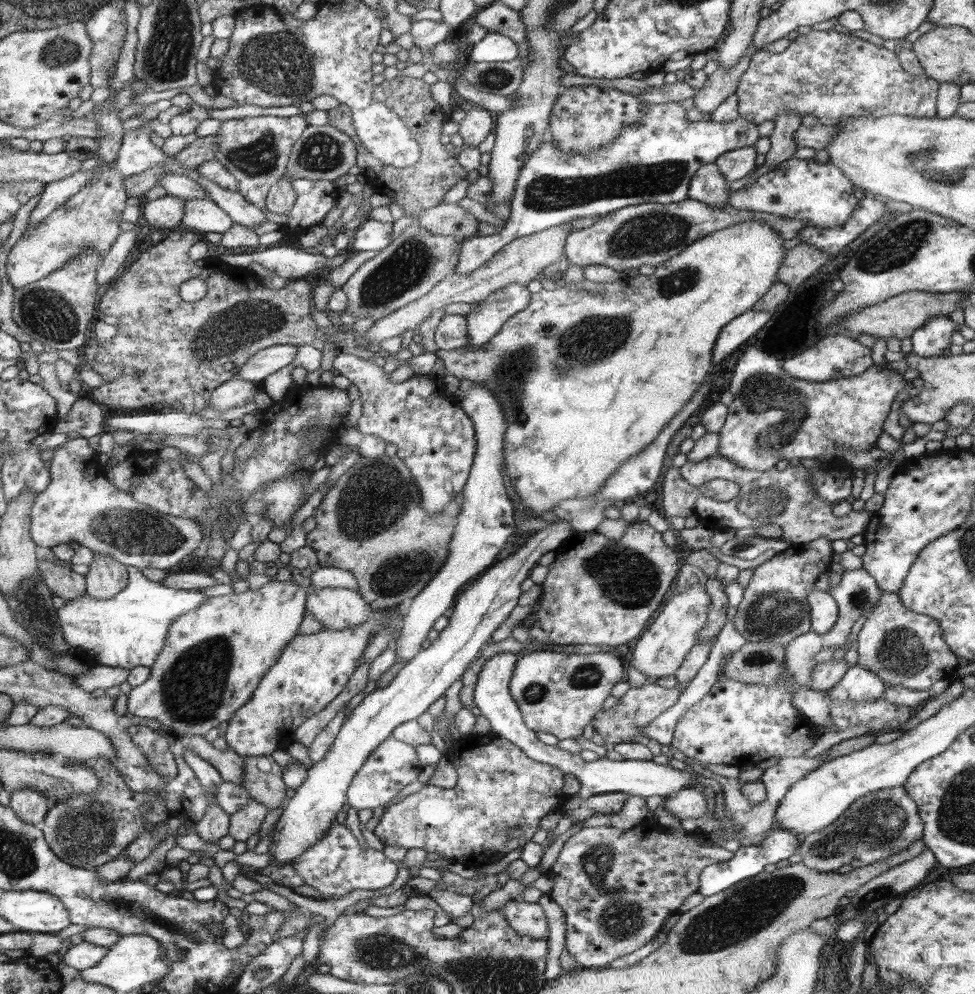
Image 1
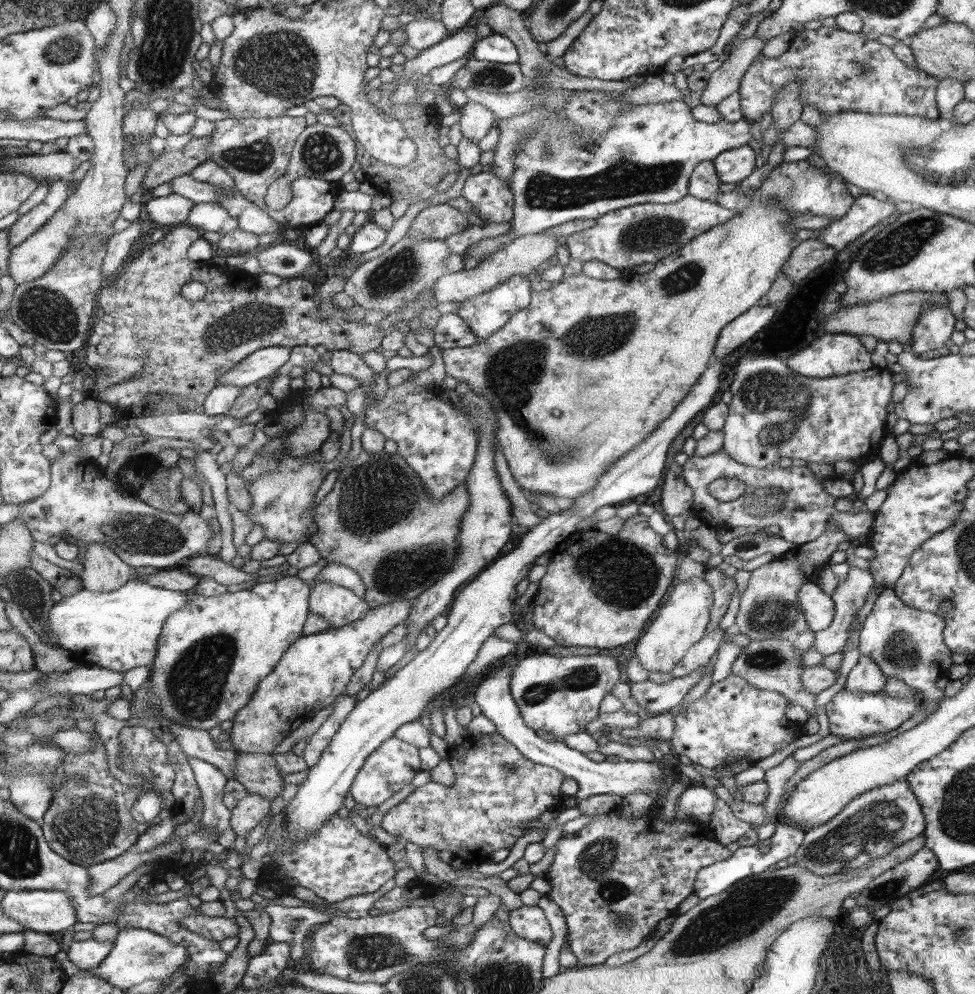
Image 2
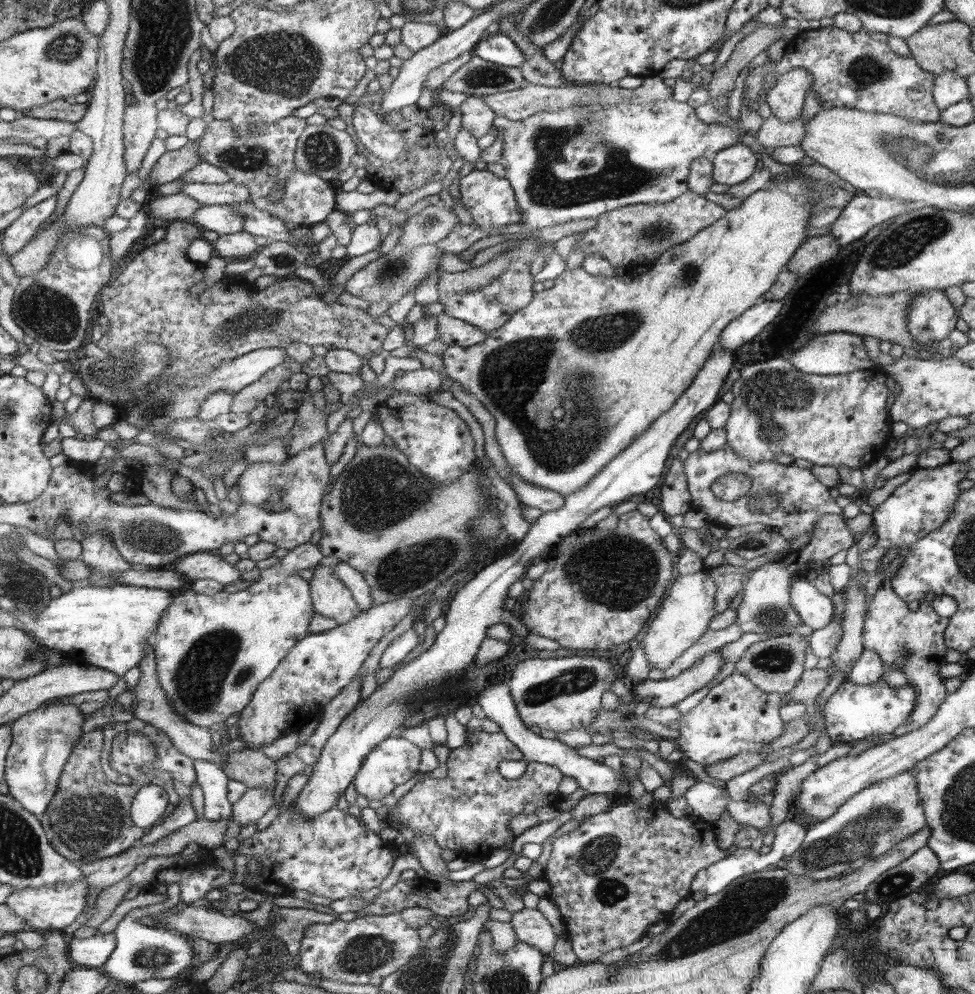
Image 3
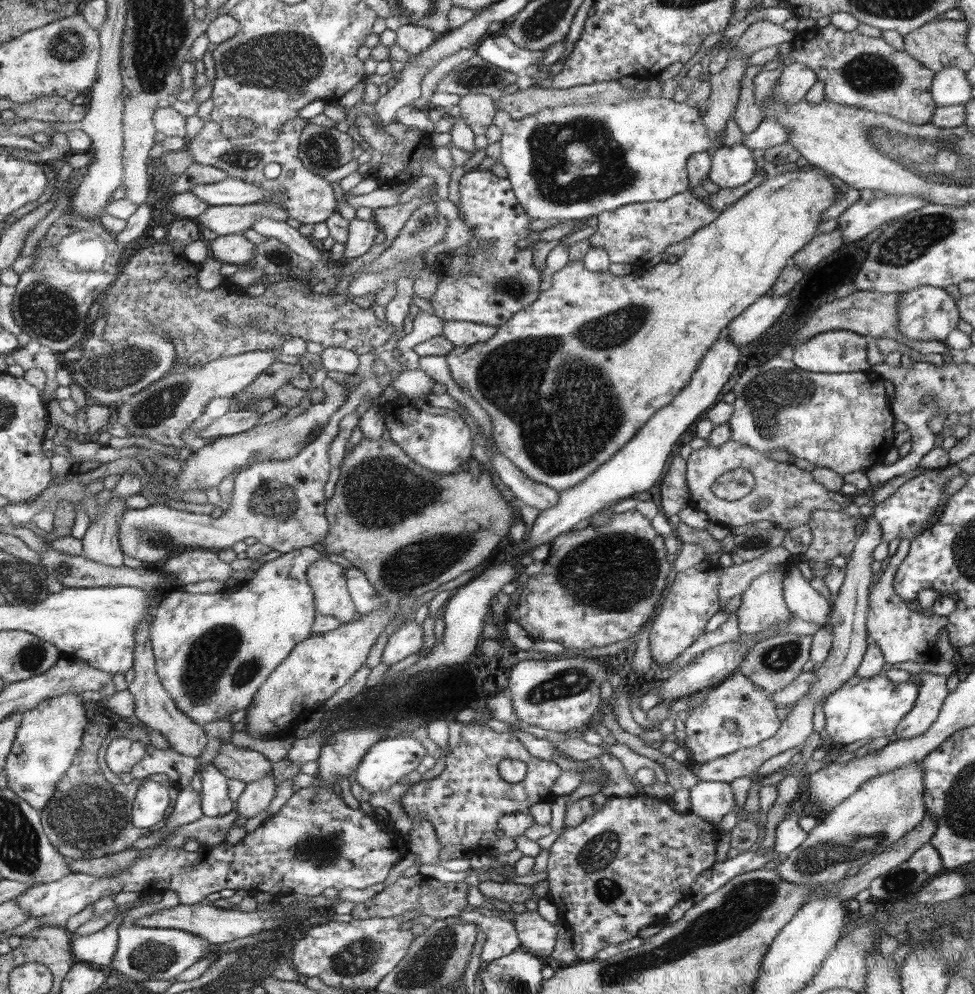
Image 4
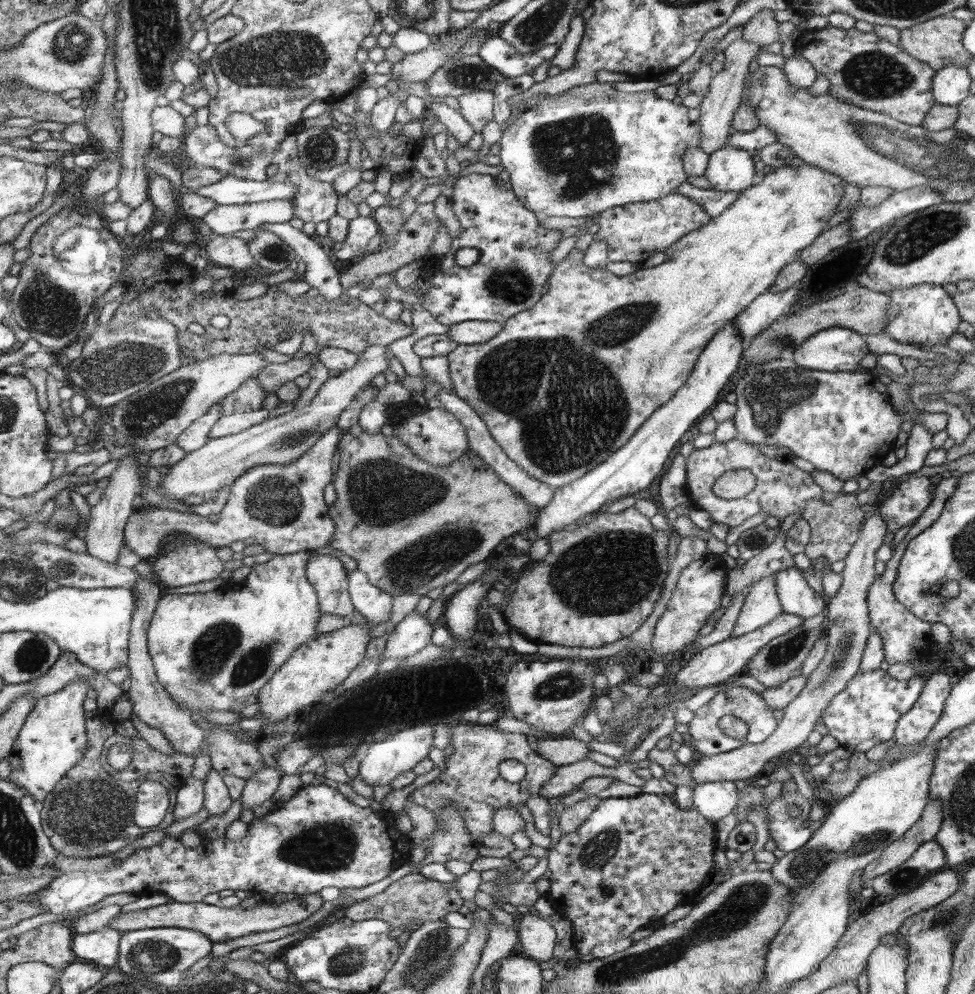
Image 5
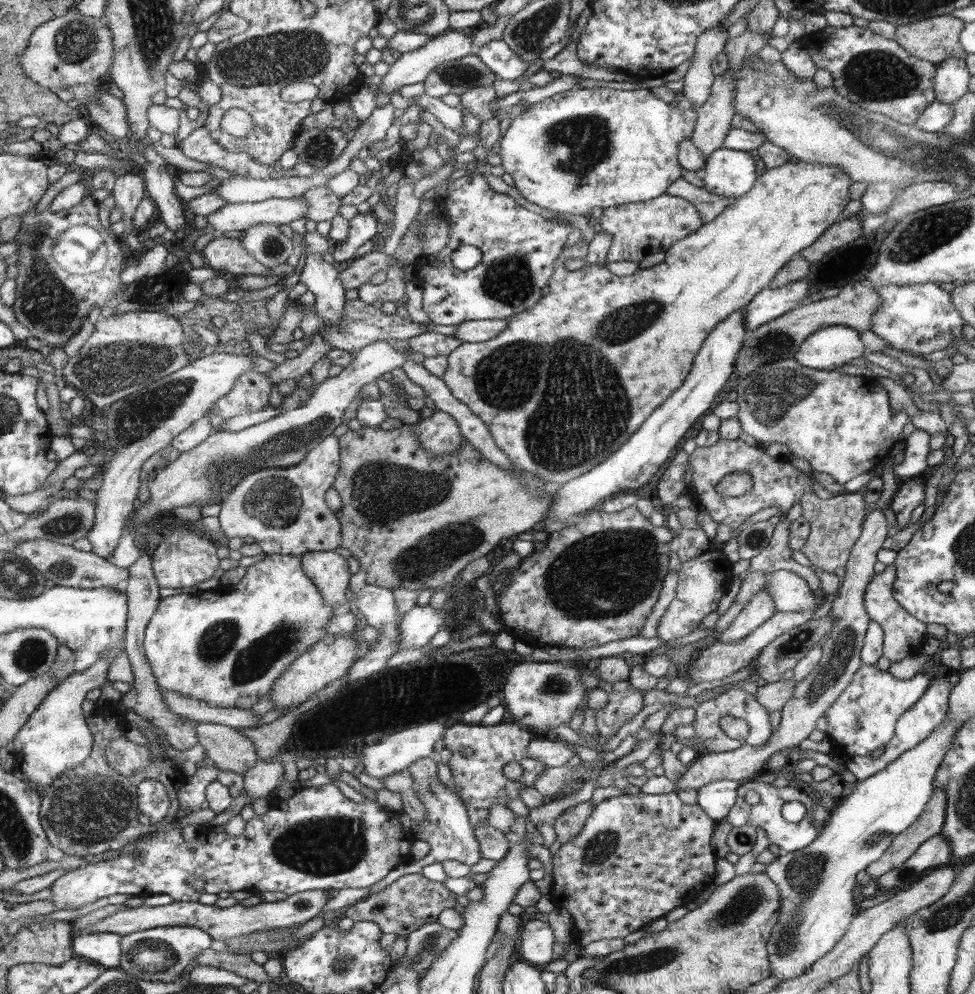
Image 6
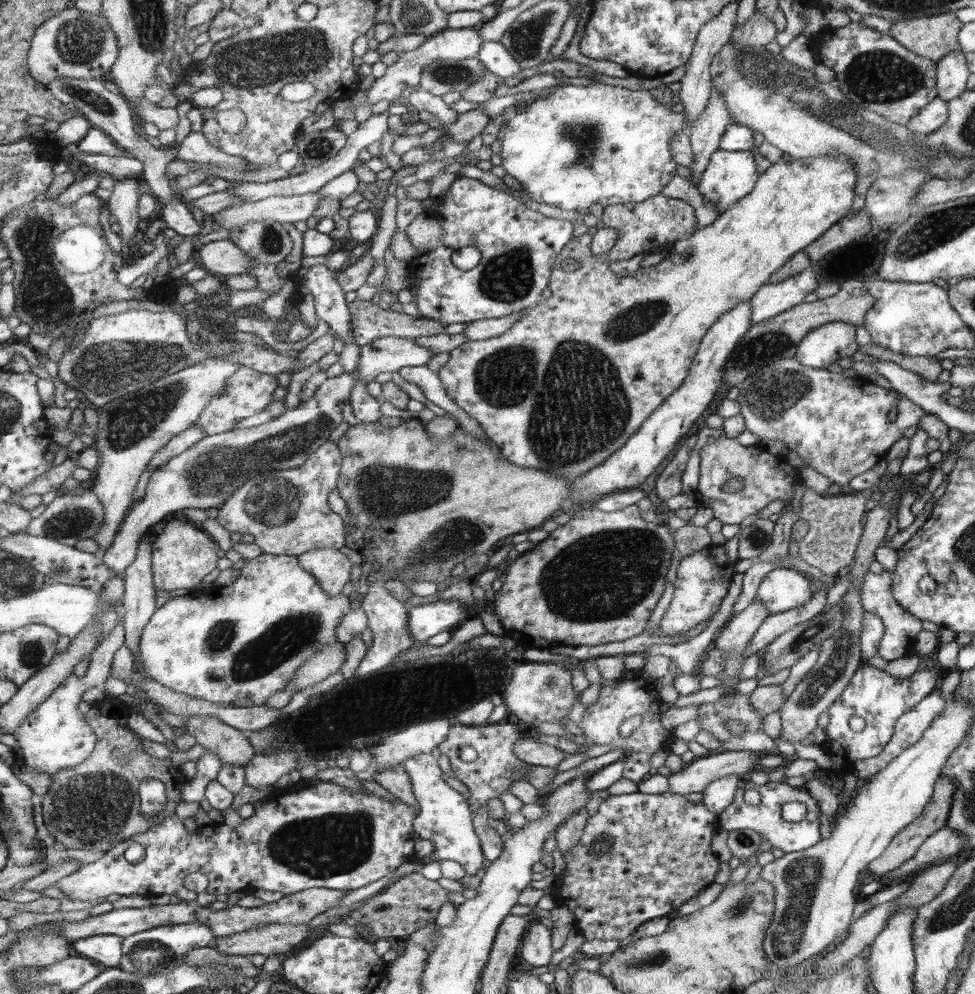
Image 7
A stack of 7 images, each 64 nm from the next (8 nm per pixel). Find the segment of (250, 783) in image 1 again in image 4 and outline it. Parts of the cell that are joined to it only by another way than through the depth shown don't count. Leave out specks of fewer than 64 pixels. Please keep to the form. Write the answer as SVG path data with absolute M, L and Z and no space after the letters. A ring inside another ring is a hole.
M230 743L222 744L219 749L218 755L211 762L214 766L218 767L218 770L224 774L228 779L242 780L246 785L254 783L254 781L260 781L260 778L266 777L266 775L272 774L272 761L262 753L250 748L235 747Z

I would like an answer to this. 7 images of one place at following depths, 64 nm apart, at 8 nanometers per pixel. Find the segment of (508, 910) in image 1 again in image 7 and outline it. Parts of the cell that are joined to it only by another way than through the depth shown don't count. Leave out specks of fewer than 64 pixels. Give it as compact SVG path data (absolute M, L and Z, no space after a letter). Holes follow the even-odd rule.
M534 923L522 938L519 947L520 956L527 967L548 966L554 954L550 930L543 923Z

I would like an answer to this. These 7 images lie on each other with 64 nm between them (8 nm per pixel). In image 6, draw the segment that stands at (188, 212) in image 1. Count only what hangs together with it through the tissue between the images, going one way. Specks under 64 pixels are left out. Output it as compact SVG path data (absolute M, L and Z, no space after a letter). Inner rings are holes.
M298 196L290 199L274 198L256 203L226 203L205 217L215 235L222 235L230 230L244 231L257 224L289 225L292 220L302 218L306 209L305 198Z

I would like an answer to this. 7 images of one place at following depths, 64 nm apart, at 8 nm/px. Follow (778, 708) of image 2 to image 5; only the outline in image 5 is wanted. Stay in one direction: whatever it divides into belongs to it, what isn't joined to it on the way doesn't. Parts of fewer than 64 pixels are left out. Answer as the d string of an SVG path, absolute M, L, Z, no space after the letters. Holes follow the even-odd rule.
M737 677L732 678L727 682L726 688L720 690L710 701L695 710L695 715L688 723L688 733L692 736L692 744L694 746L695 760L704 756L716 756L717 754L730 752L742 747L744 744L760 744L763 743L770 735L772 735L779 726L779 720L774 717L772 709L766 704L764 698L760 694L760 689L755 689L753 684L747 682L740 686L735 684L734 681ZM722 716L736 716L748 724L748 733L744 740L739 740L726 735L719 727L718 720Z

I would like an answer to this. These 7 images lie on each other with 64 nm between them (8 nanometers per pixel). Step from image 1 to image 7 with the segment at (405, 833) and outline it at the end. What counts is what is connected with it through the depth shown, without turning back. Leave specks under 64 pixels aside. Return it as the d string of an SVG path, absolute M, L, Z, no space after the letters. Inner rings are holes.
M452 722L447 739L438 747L442 753L449 756L454 777L468 788L470 796L466 798L466 802L470 806L471 812L475 812L477 808L482 808L482 806L487 806L488 801L492 798L499 798L502 793L509 792L514 781L523 780L528 775L528 769L533 764L520 760L514 754L515 742L528 737L527 733L524 732L523 727L511 723L499 722L474 726ZM464 746L470 746L476 750L478 753L476 760L465 762L460 759L459 752Z

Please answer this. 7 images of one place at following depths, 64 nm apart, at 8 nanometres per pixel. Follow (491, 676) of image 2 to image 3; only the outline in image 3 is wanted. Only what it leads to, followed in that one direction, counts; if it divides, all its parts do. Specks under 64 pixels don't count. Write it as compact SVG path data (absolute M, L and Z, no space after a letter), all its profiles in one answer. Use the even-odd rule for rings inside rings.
M498 681L497 683L488 685L478 695L477 703L482 708L481 715L499 724L500 730L508 737L508 740L511 740L512 744L515 744L520 749L520 752L523 752L523 756L527 762L538 761L560 768L560 772L565 776L576 779L576 783L578 783L580 788L586 790L586 794L608 795L610 792L617 792L617 790L623 788L622 779L628 779L628 782L634 782L634 779L639 779L640 769L631 777L628 774L626 766L622 764L622 772L618 774L616 769L578 754L578 751L575 751L572 747L569 747L556 738L546 734L539 735L534 733L520 718L515 700L510 694L506 681Z

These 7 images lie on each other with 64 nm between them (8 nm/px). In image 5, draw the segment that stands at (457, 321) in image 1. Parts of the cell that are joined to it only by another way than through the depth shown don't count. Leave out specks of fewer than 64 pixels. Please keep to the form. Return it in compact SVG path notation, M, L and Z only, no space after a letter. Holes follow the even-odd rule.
M465 320L451 324L446 333L458 345L484 344L498 335L502 326L500 322Z

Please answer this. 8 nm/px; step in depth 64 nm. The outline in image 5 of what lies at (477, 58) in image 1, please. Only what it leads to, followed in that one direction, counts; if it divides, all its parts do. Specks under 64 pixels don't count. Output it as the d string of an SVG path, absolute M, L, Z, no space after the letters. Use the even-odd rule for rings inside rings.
M494 33L482 44L477 56L480 56L487 66L498 70L500 74L515 78L523 74L532 74L533 70L543 62L554 58L558 48L560 48L558 44L548 44L534 54L532 52L520 54L516 48L512 48L511 44Z

